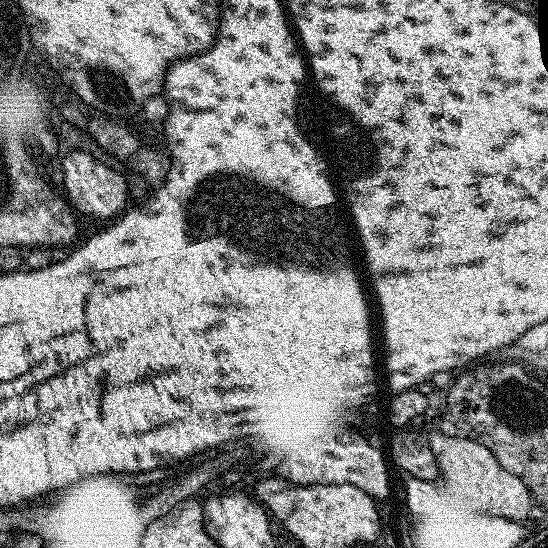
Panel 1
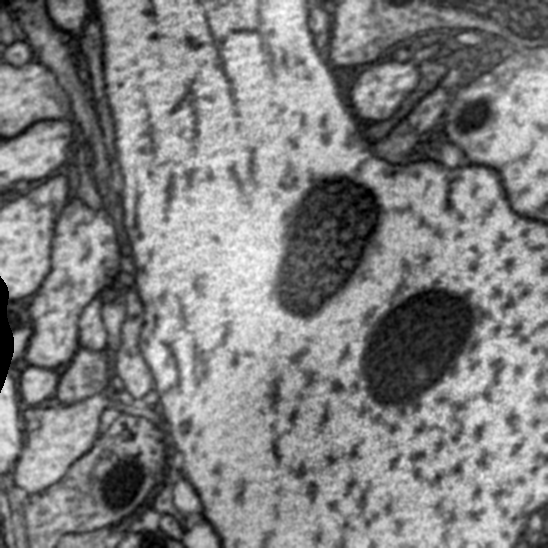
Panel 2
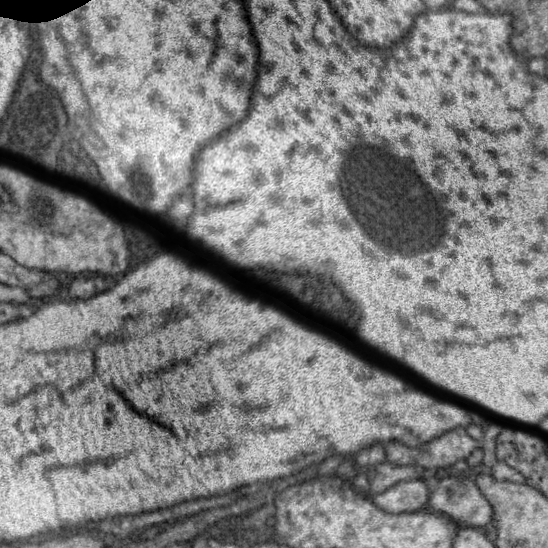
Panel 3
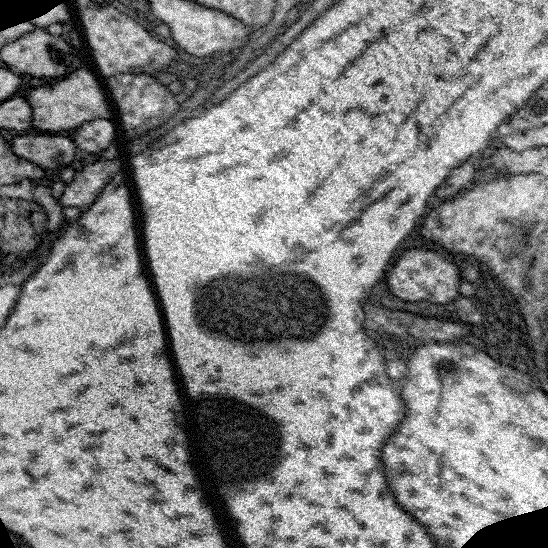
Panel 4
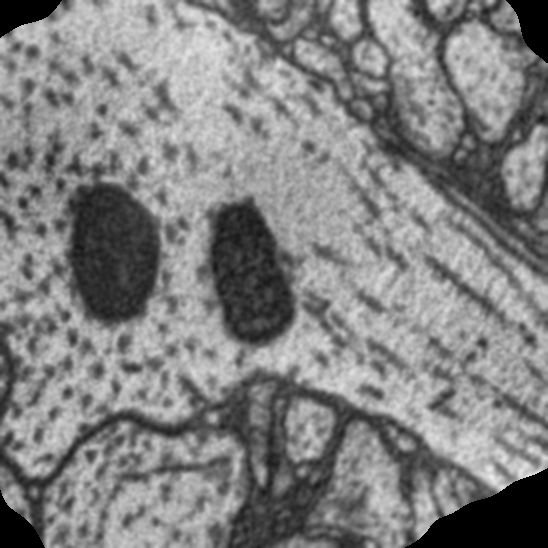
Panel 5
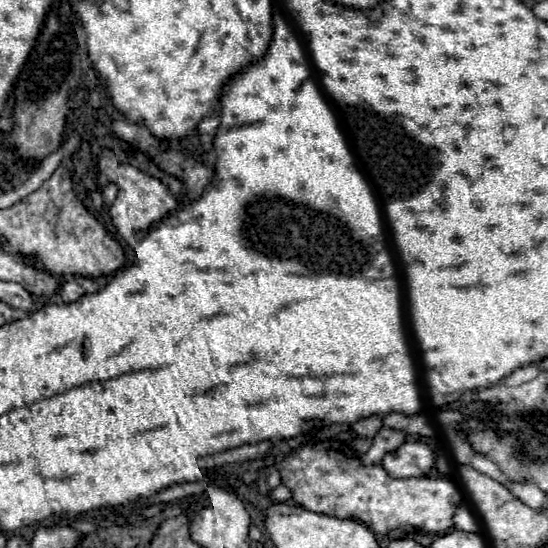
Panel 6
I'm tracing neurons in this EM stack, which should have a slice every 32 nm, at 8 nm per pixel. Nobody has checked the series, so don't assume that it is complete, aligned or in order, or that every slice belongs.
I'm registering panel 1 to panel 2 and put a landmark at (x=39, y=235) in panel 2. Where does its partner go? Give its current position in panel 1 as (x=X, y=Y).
(x=318, y=498)

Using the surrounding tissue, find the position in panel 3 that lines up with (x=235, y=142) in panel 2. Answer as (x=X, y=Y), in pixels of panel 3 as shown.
(x=200, y=365)

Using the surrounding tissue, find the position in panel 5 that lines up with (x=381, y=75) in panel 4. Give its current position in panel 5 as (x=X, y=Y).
(x=492, y=346)

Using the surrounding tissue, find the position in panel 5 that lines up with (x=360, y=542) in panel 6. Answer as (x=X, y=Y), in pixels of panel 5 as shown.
(x=457, y=44)

